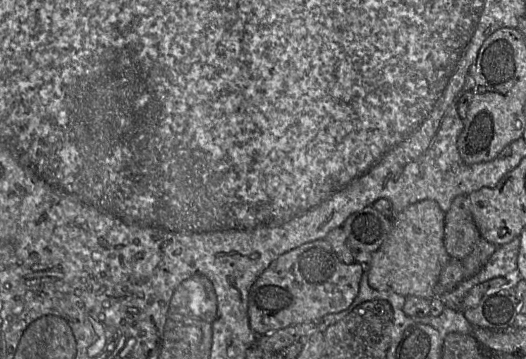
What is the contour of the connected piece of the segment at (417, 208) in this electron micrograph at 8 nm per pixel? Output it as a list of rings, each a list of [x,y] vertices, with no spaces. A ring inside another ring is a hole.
[[[431,199],[411,204],[395,214],[388,237],[366,266],[369,285],[373,289],[393,291],[405,297],[413,295],[431,300],[439,275],[451,259],[444,246],[445,214]]]

